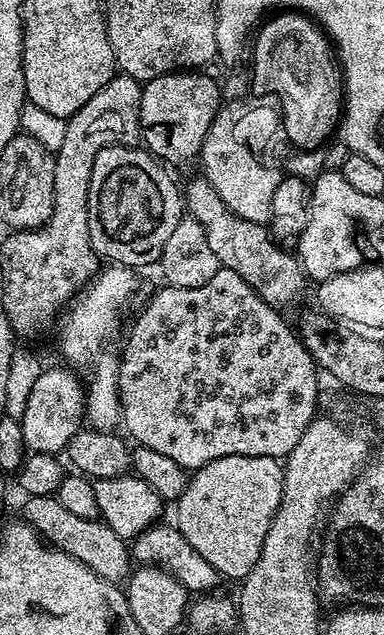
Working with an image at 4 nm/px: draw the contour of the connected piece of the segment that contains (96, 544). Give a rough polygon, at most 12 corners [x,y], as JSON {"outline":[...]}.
{"outline":[[26,496],[21,515],[51,548],[105,580],[131,575],[127,541],[101,519]]}

